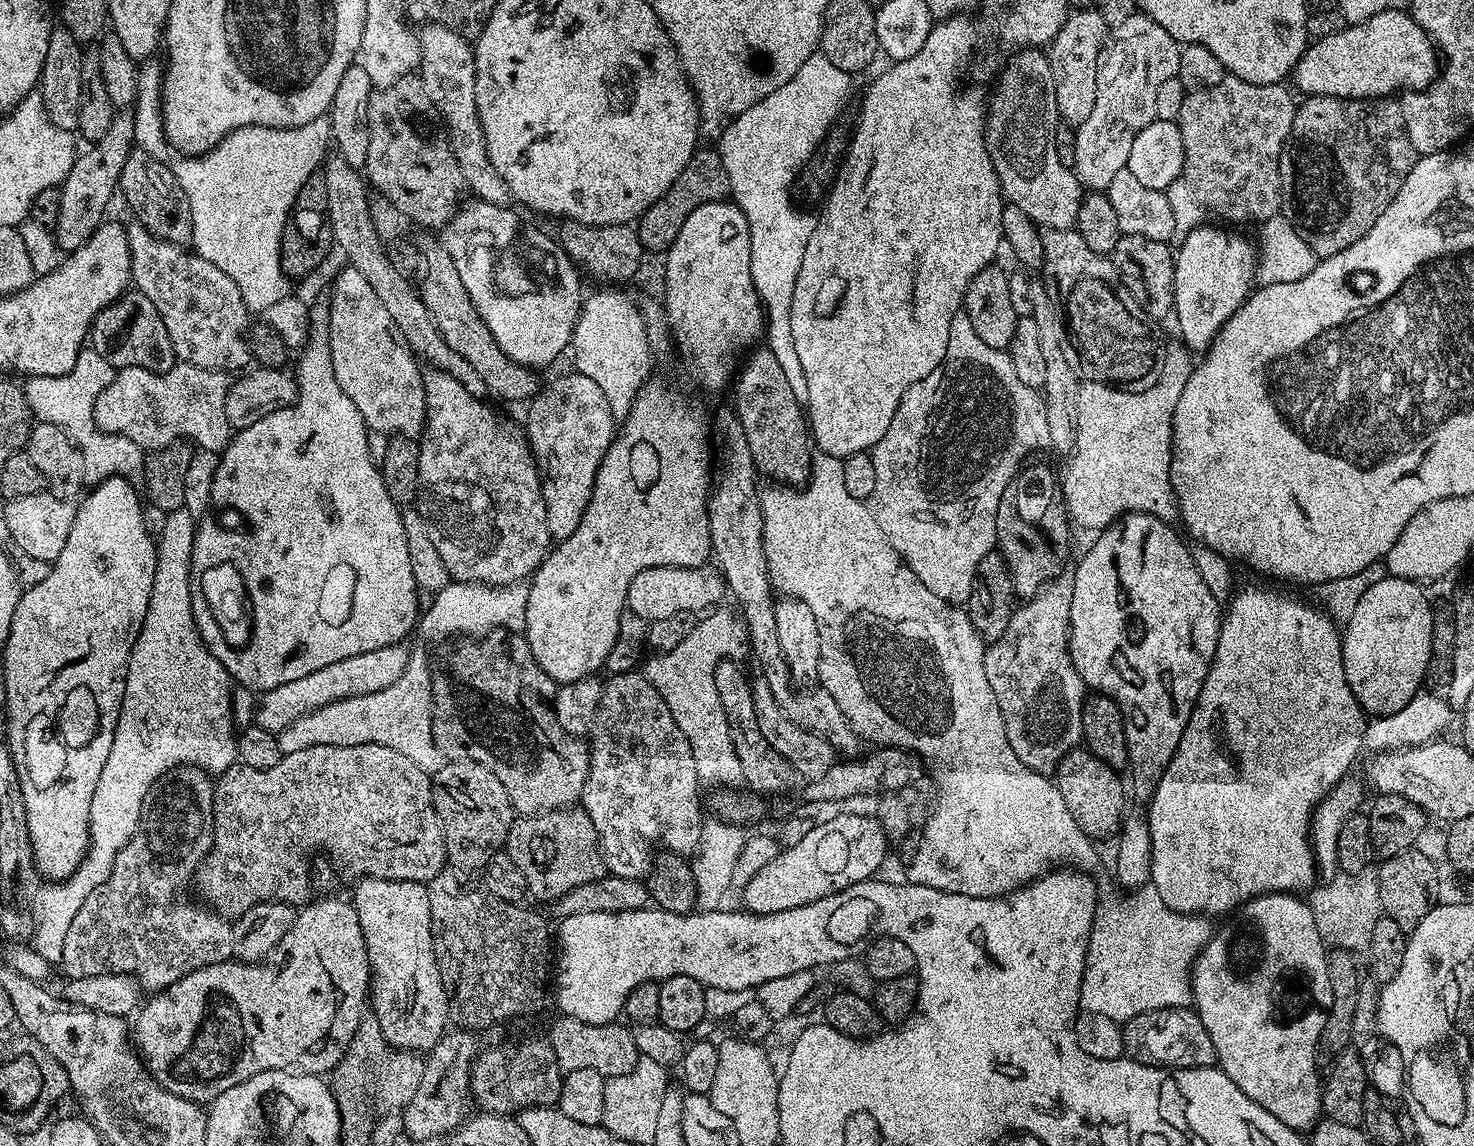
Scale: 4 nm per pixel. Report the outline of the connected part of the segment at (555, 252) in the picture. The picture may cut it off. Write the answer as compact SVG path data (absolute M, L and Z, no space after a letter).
M475 198L469 199L469 204L459 209L453 215L452 219L444 225L442 229L442 247L448 251L450 258L454 262L454 266L458 270L458 274L464 280L466 290L470 294L470 298L474 302L474 306L478 310L478 314L486 322L486 326L490 330L490 334L494 334L494 342L498 342L498 346L512 361L520 364L523 368L530 368L533 370L541 370L547 364L552 364L560 355L569 351L572 342L572 332L576 328L576 319L580 317L580 306L582 303L582 295L580 296L580 276L572 259L564 252L559 243L555 239L552 240L540 228L535 228L532 224L527 224L522 217L516 212L511 212L511 207L501 206L499 204L491 204L485 200L477 200Z

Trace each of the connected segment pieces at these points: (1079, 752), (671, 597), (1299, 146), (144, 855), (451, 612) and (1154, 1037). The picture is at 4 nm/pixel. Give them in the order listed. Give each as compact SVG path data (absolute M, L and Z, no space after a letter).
M1079 748L1079 749L1072 749L1067 753L1067 755L1064 756L1062 762L1059 764L1059 766L1055 770L1055 777L1056 777L1056 783L1059 786L1059 793L1062 794L1062 798L1065 799L1066 808L1070 812L1070 814L1074 817L1074 822L1077 822L1079 829L1082 830L1083 833L1086 833L1087 836L1089 836L1089 839L1092 840L1098 840L1098 838L1104 838L1110 834L1115 835L1123 825L1124 817L1126 814L1126 811L1124 812L1124 792L1126 796L1126 788L1124 785L1124 788L1122 786L1122 782L1119 778L1121 776L1117 769L1108 767L1104 762L1102 762L1101 759L1094 758L1092 754L1088 752L1085 748Z
M662 566L661 568L642 570L642 574L638 574L632 579L628 587L626 608L627 611L634 613L645 622L651 622L658 618L670 618L670 614L675 612L703 613L705 610L719 605L723 601L720 600L723 596L726 596L724 577L715 567L675 568L674 566Z
M1333 96L1301 99L1280 155L1280 211L1317 258L1333 256L1354 246L1382 218L1382 210L1394 202L1417 159L1406 134L1399 99L1343 100Z
M181 764L178 768L172 768L166 774L162 774L162 778L158 778L158 782L154 782L152 790L146 794L144 799L144 805L140 811L140 825L136 827L136 833L132 835L130 842L126 842L126 846L118 854L118 858L114 858L114 870L110 870L106 882L102 882L102 886L95 888L86 898L86 902L82 902L82 910L78 910L78 914L74 914L74 922L70 922L70 930L66 930L66 942L62 942L62 958L60 959L62 969L64 968L66 974L65 977L86 978L98 974L126 974L136 977L140 981L141 989L148 991L149 988L149 993L155 994L178 983L186 974L190 974L194 970L217 964L223 960L233 959L236 946L236 939L232 933L233 925L220 913L213 912L207 906L195 908L194 905L187 904L183 894L180 893L187 890L188 884L190 888L200 861L208 857L208 851L212 845L213 787L213 777L204 769L195 768L192 764Z
M451 581L433 595L433 602L428 610L426 608L421 613L417 621L416 636L428 644L434 644L460 634L480 638L499 630L523 631L528 589L524 584L485 585Z
M1166 1008L1136 1015L1123 1025L1125 1053L1140 1064L1180 1071L1209 1068L1216 1064L1216 1051L1197 1013L1187 1008Z

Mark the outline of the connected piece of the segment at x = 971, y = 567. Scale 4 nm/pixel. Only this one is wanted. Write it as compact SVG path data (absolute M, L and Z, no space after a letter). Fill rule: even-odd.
M958 314L954 322L950 322L950 342L946 342L946 354L942 362L934 370L930 370L930 374L926 374L922 382L914 382L914 386L910 386L910 390L902 394L902 402L898 402L898 410L894 410L894 418L890 418L890 427L887 428L886 434L882 434L879 442L870 449L874 462L874 494L870 507L878 522L878 530L882 530L882 534L899 554L900 559L910 566L910 570L914 570L914 574L918 574L926 590L938 594L938 598L942 598L950 605L963 605L972 593L978 562L982 562L982 558L986 558L986 554L996 548L996 515L998 502L1002 502L1002 490L1006 490L1012 477L1029 459L1028 448L1048 447L1048 423L1041 393L1018 379L1018 374L1014 374L1012 357L1005 349L986 346L986 342L978 338L974 326L970 326L970 318Z

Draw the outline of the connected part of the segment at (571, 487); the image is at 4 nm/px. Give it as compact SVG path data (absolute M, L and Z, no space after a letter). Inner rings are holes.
M575 370L569 372L569 376L560 376L549 384L545 383L527 405L529 408L526 439L544 471L542 487L546 522L553 541L556 542L570 538L570 534L578 530L578 522L582 522L582 514L586 514L586 506L592 497L598 466L606 450L612 445L616 428L608 399L606 394L602 394L602 388L598 386L598 382L594 382L594 378L586 378L586 374L581 372Z

